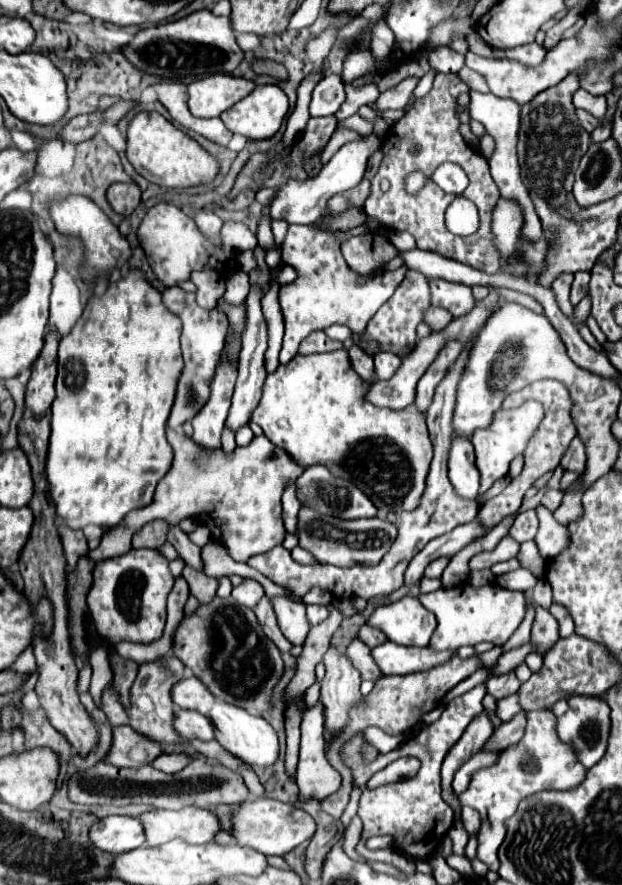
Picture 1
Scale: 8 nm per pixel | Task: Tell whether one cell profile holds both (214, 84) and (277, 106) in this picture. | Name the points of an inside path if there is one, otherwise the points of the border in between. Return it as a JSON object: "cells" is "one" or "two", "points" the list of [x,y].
{"cells":"two","points":[[220,117],[221,113],[224,113],[235,103],[247,97],[249,93],[252,93],[256,86]]}

